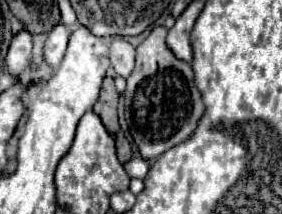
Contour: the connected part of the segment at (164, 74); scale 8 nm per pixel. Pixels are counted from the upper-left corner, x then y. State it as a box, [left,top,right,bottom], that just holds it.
[125,25,205,159]

